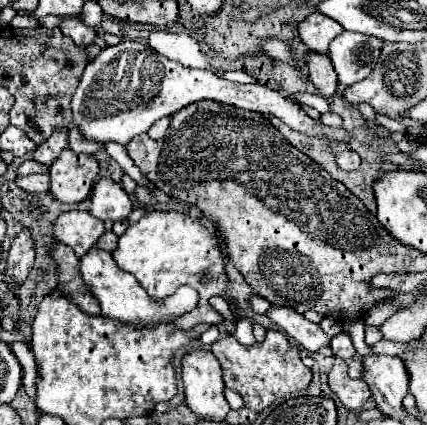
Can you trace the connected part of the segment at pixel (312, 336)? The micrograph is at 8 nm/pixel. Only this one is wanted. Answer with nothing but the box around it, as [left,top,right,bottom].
[266,306,330,352]

